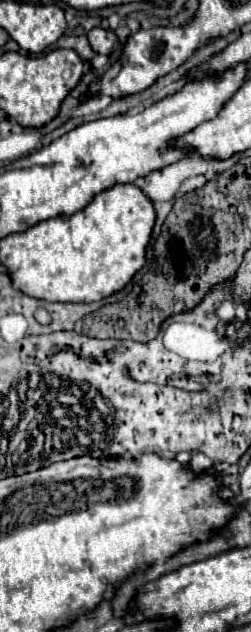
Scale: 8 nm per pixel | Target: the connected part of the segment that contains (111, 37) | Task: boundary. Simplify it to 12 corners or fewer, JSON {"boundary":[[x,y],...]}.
{"boundary":[[92,28],[88,44],[98,54],[110,54],[118,46],[112,30]]}

